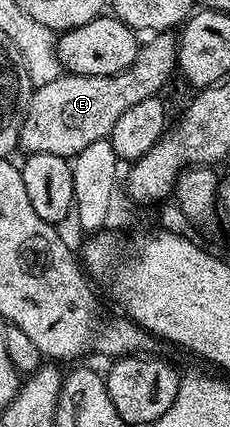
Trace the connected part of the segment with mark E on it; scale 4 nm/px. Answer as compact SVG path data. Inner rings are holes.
M157 33L152 36L149 44L138 50L135 61L126 71L120 71L114 75L75 75L62 73L57 79L36 88L29 102L29 108L23 121L21 130L20 150L29 155L35 153L55 153L66 157L75 157L87 145L91 145L100 139L109 139L115 129L115 121L131 109L131 105L139 105L139 101L160 96L161 90L169 83L169 78L175 75L177 65L177 41L178 36L173 33Z

